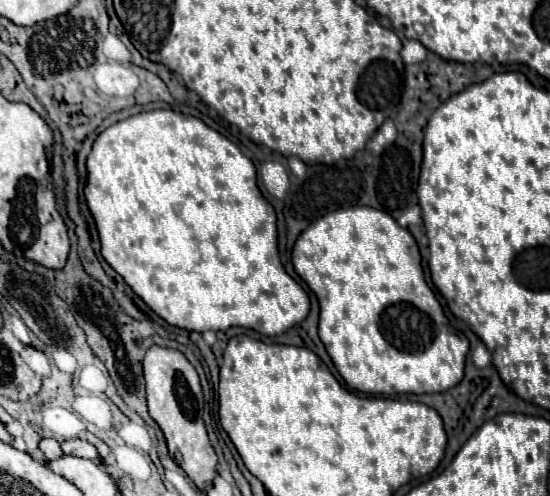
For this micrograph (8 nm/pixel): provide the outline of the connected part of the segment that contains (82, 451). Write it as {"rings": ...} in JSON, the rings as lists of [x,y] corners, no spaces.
{"rings":[[[65,440],[61,444],[63,452],[69,456],[79,456],[79,458],[89,458],[89,460],[97,460],[99,452],[93,444],[85,442],[85,440]]]}

